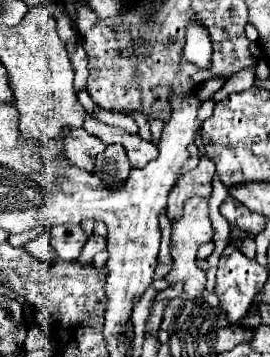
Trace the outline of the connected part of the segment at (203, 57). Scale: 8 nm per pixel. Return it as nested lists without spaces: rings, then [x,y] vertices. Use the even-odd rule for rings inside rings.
[[[191,23],[187,29],[187,43],[183,49],[183,57],[191,63],[195,63],[201,69],[209,69],[209,61],[211,61],[211,41],[209,41],[209,31],[205,31],[205,27]]]

